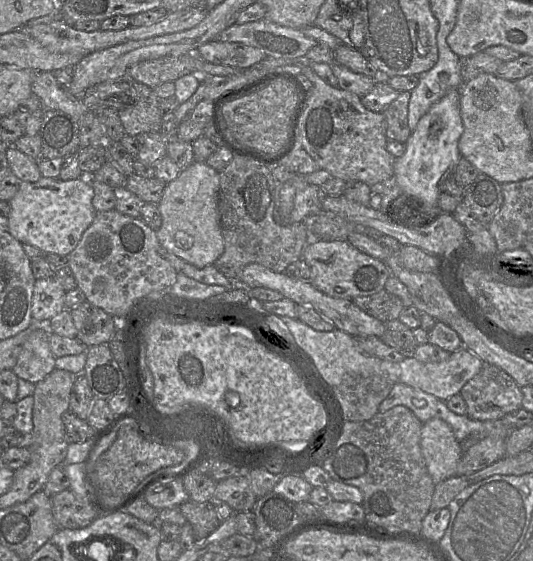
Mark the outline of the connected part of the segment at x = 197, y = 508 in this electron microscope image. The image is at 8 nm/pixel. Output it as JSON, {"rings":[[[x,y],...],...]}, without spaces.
{"rings":[[[188,500],[182,503],[179,509],[192,526],[195,540],[206,538],[221,524],[213,501],[196,503]]]}

